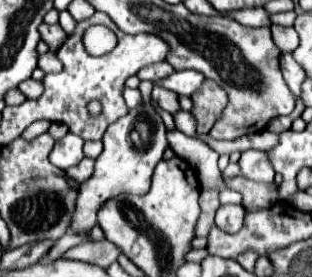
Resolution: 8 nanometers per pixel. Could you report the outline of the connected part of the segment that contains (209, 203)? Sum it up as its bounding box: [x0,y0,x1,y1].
[195,190,219,236]

